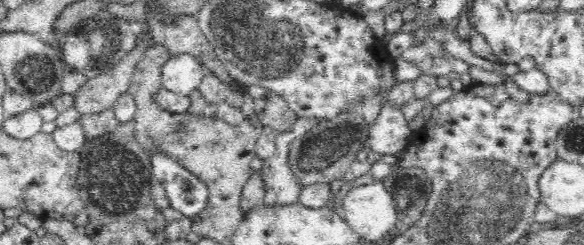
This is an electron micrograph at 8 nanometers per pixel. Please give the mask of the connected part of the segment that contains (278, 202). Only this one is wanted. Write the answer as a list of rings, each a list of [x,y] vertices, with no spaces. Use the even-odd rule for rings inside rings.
[[[298,117],[290,127],[283,132],[276,134],[274,156],[271,156],[268,160],[265,160],[263,168],[259,170],[259,173],[264,176],[266,193],[264,194],[264,206],[273,208],[273,206],[286,206],[289,204],[299,203],[299,195],[301,185],[297,178],[294,176],[290,165],[288,164],[288,157],[290,154],[291,143],[297,138],[303,138],[306,132],[309,132],[313,127],[319,123],[317,118]]]

